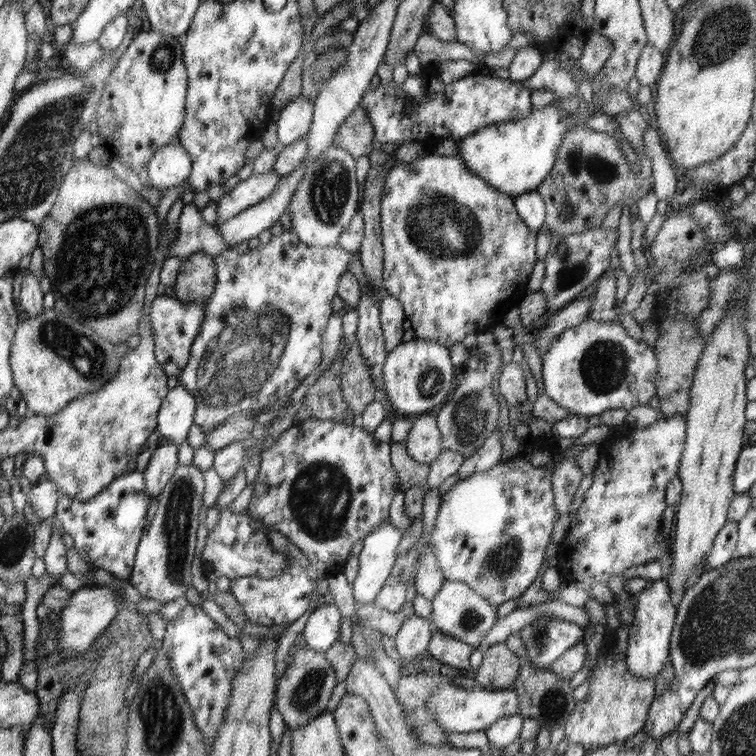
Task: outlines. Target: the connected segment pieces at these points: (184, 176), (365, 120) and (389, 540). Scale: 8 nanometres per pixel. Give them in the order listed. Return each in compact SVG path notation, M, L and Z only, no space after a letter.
M179 140L174 141L166 146L160 147L156 150L156 154L152 160L148 161L148 178L152 187L165 191L172 187L186 185L188 177L191 176L191 168L194 161L188 150L180 144Z
M362 106L352 111L334 133L334 146L342 147L357 159L360 156L370 155L370 152L377 147L375 126L371 116Z
M390 520L364 538L358 556L358 575L352 584L357 603L370 604L376 601L386 585L392 566L396 564L399 556L398 542L401 540L402 534Z

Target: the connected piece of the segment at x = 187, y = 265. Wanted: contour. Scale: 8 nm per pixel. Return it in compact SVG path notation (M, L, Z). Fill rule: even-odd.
M203 253L194 254L181 262L180 273L173 286L175 298L182 302L207 302L212 298L217 283L214 258Z

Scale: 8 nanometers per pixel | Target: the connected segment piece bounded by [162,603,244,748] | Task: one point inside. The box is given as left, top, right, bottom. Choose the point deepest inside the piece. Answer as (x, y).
(205, 660)

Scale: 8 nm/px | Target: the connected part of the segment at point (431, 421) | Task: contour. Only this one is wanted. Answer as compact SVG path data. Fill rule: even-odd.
M434 415L413 420L412 428L404 440L408 454L420 464L429 465L444 450L442 434Z

